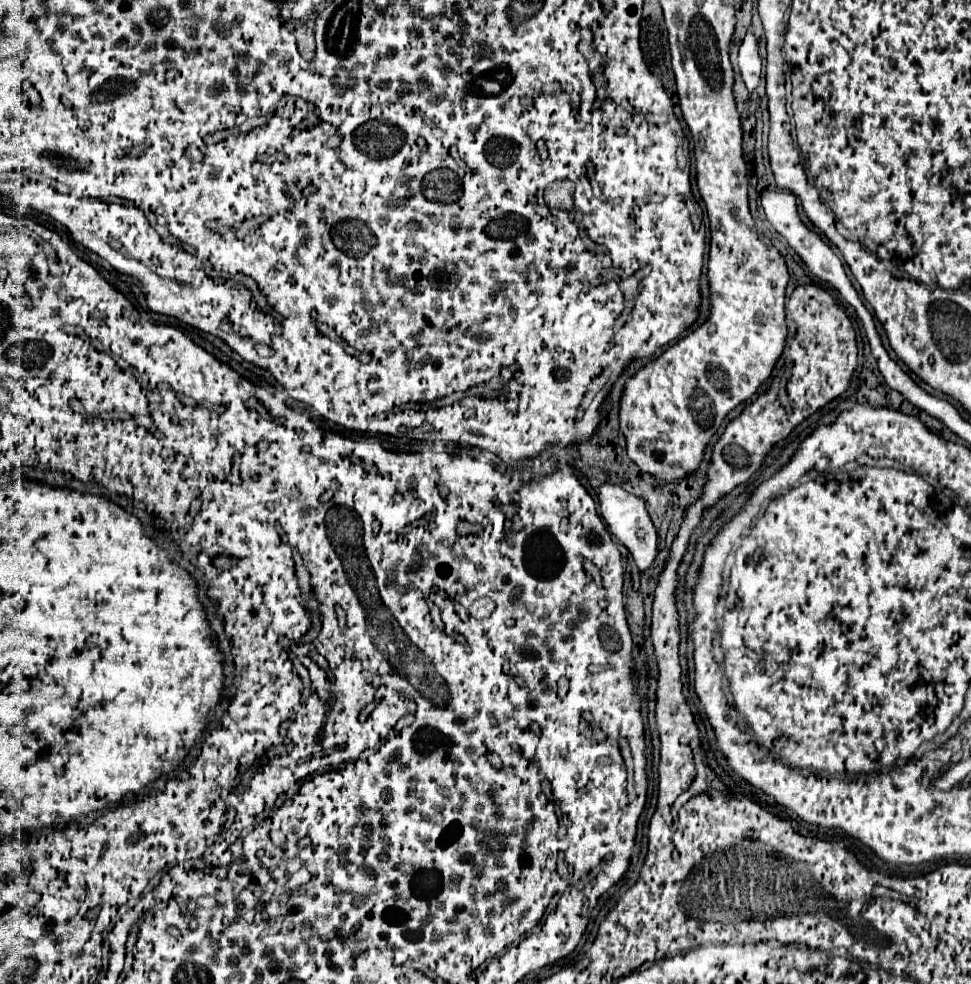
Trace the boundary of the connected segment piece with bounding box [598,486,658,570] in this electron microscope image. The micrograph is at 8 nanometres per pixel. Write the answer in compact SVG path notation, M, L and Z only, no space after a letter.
M600 486L598 488L598 502L600 502L600 512L604 522L608 524L608 530L630 550L634 562L638 564L640 570L646 570L652 560L656 558L656 530L654 524L644 508L644 500L640 496L634 496L626 492L620 486Z

